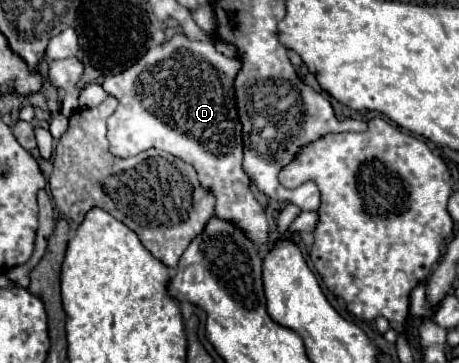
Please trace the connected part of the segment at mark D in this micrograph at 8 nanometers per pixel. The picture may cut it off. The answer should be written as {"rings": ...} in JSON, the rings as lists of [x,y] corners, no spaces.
{"rings":[[[178,32],[174,38],[158,46],[152,46],[144,54],[144,58],[140,58],[140,62],[136,62],[132,68],[104,78],[102,88],[110,96],[118,98],[118,108],[108,118],[108,140],[110,140],[110,152],[118,158],[130,158],[142,150],[160,148],[182,158],[184,162],[190,162],[196,168],[202,186],[216,194],[216,216],[240,226],[250,240],[266,242],[268,238],[266,214],[264,208],[258,204],[258,200],[252,196],[250,178],[242,168],[244,158],[242,124],[238,118],[236,94],[234,94],[234,80],[238,72],[240,72],[240,60],[218,54],[212,42],[190,40],[186,34]]]}

